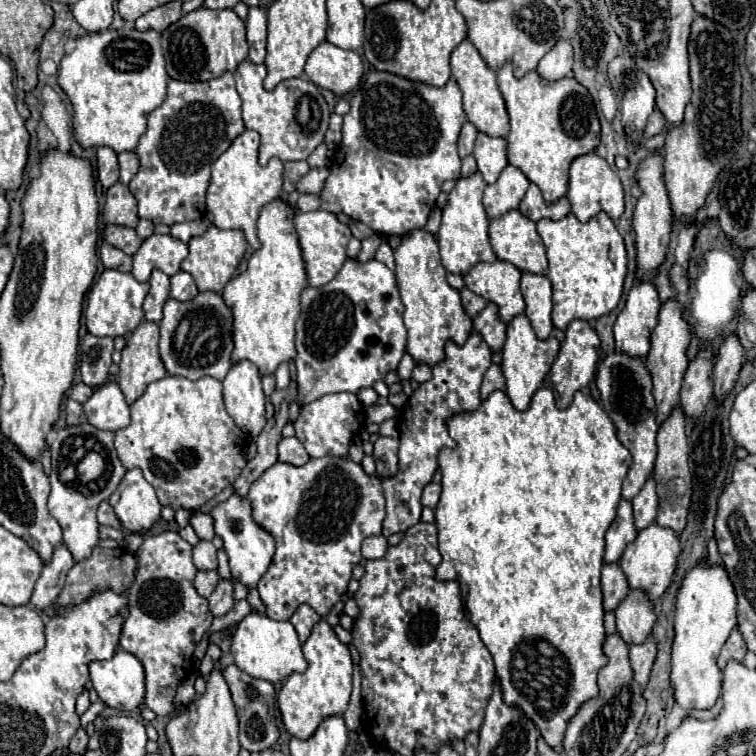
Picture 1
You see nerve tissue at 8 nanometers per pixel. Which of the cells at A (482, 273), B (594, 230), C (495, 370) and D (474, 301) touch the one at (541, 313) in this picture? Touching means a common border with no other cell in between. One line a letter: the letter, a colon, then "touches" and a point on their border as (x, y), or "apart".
A: touches (521, 293)
B: touches (551, 299)
C: apart
D: apart

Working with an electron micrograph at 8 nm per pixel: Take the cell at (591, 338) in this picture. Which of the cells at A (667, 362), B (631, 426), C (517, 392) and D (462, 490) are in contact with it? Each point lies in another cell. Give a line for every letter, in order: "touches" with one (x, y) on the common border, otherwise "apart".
A: apart
B: touches (595, 370)
C: touches (554, 359)
D: touches (555, 398)

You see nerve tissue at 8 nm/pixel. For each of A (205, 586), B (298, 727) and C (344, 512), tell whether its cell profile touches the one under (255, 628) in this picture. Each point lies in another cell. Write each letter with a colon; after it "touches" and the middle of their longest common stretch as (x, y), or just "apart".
A: apart
B: touches (304, 659)
C: touches (275, 619)

